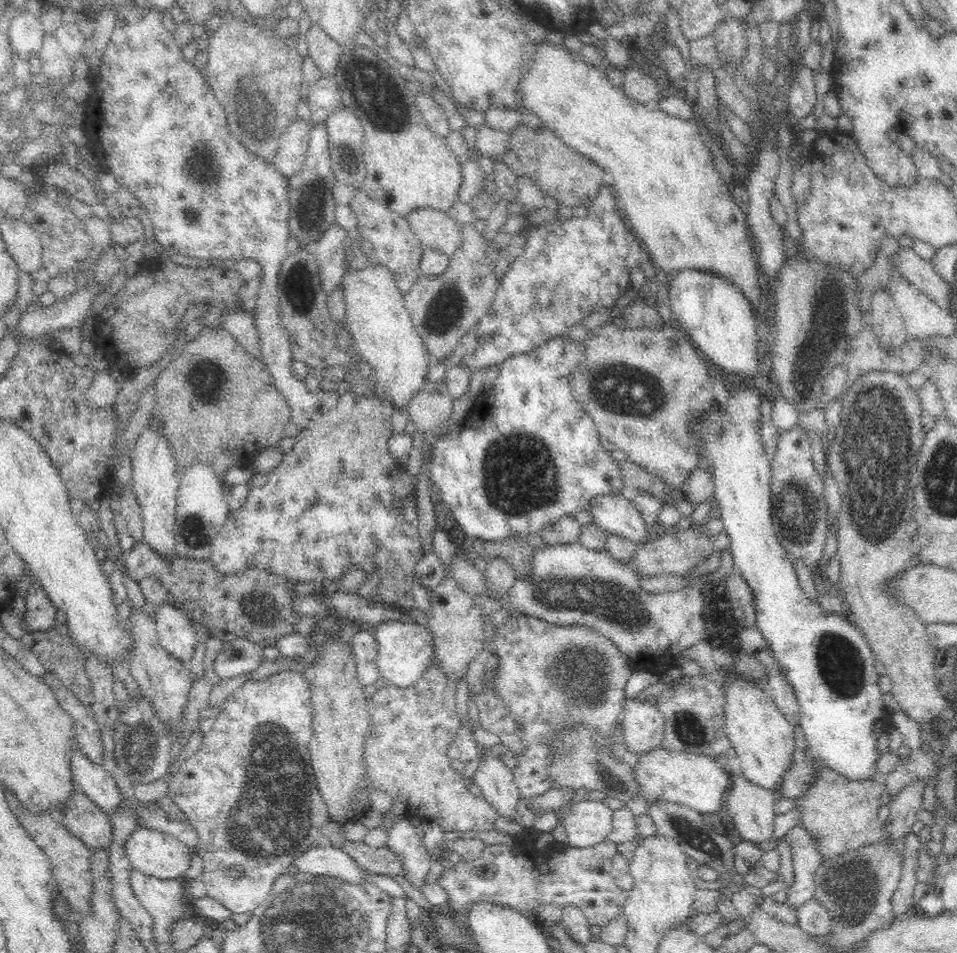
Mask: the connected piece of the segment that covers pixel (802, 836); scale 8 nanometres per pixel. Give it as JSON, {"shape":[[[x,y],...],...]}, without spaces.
{"shape":[[[800,825],[790,828],[782,840],[785,840],[790,846],[795,874],[794,884],[788,892],[787,902],[791,908],[797,911],[815,898],[815,872],[822,862],[814,837]]]}

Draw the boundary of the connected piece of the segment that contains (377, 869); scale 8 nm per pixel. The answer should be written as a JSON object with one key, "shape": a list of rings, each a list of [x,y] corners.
{"shape":[[[344,841],[340,844],[342,852],[348,853],[358,867],[374,874],[387,874],[388,876],[404,875],[404,869],[398,862],[396,855],[388,847],[374,849],[365,842]]]}

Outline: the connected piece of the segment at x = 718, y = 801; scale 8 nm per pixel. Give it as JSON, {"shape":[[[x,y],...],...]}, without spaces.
{"shape":[[[662,746],[652,751],[638,754],[638,758],[632,764],[632,771],[634,771],[634,781],[638,783],[638,794],[626,806],[637,818],[646,815],[649,808],[658,801],[684,805],[702,814],[704,812],[707,814],[716,813],[724,805],[725,795],[733,777],[724,768],[722,762],[712,759],[708,755],[668,751]]]}

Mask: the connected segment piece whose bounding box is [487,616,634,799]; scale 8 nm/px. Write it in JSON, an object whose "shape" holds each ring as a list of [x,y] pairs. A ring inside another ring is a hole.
{"shape":[[[506,616],[500,619],[494,632],[494,640],[488,644],[487,649],[491,656],[496,655],[498,659],[497,676],[493,683],[494,693],[510,709],[525,745],[525,752],[516,754],[515,764],[512,764],[514,782],[520,798],[540,796],[557,786],[558,782],[549,777],[548,769],[553,766],[551,758],[556,750],[554,740],[558,740],[560,736],[586,728],[595,734],[593,752],[612,752],[612,740],[617,727],[621,727],[624,702],[628,700],[624,690],[634,673],[630,668],[630,657],[622,655],[610,639],[584,625],[554,625],[538,618]]]}

